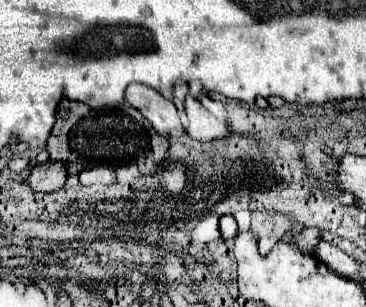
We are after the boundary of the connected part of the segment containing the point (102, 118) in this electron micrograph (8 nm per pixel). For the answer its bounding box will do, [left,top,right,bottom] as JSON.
[46,101,168,175]

